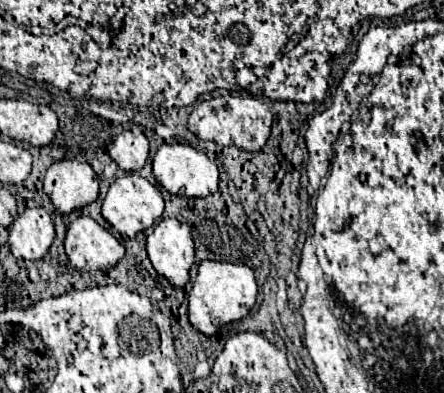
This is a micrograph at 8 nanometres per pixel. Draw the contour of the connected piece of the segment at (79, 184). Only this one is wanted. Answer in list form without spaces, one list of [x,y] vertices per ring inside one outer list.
[[[57,161],[43,179],[43,191],[49,195],[61,215],[83,209],[99,195],[99,177],[89,163]]]

